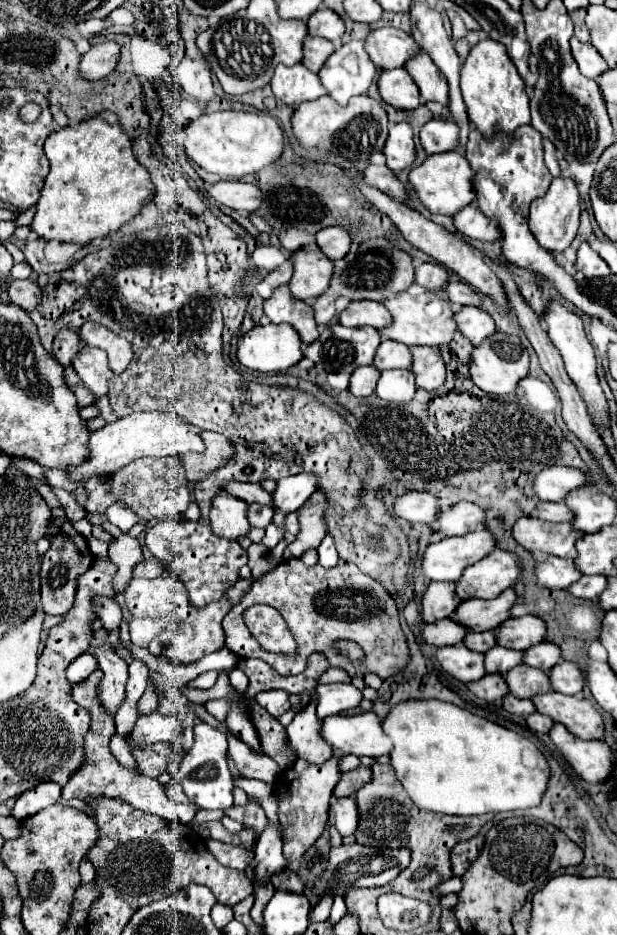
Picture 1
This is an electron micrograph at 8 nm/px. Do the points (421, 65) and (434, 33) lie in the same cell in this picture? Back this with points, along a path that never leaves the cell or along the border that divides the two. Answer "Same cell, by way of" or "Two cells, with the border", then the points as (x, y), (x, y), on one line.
Two cells, with the border (422, 52), (431, 57), (447, 78), (449, 84), (449, 104), (447, 107)

